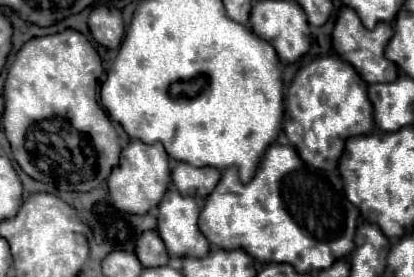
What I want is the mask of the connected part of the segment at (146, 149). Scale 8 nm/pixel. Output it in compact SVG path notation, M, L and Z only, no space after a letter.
M138 139L132 141L126 149L122 149L120 155L120 165L112 169L108 177L108 193L112 197L114 205L122 205L124 213L132 215L146 215L152 207L156 207L166 193L170 185L170 165L168 165L168 155L160 143L146 145L140 143Z

